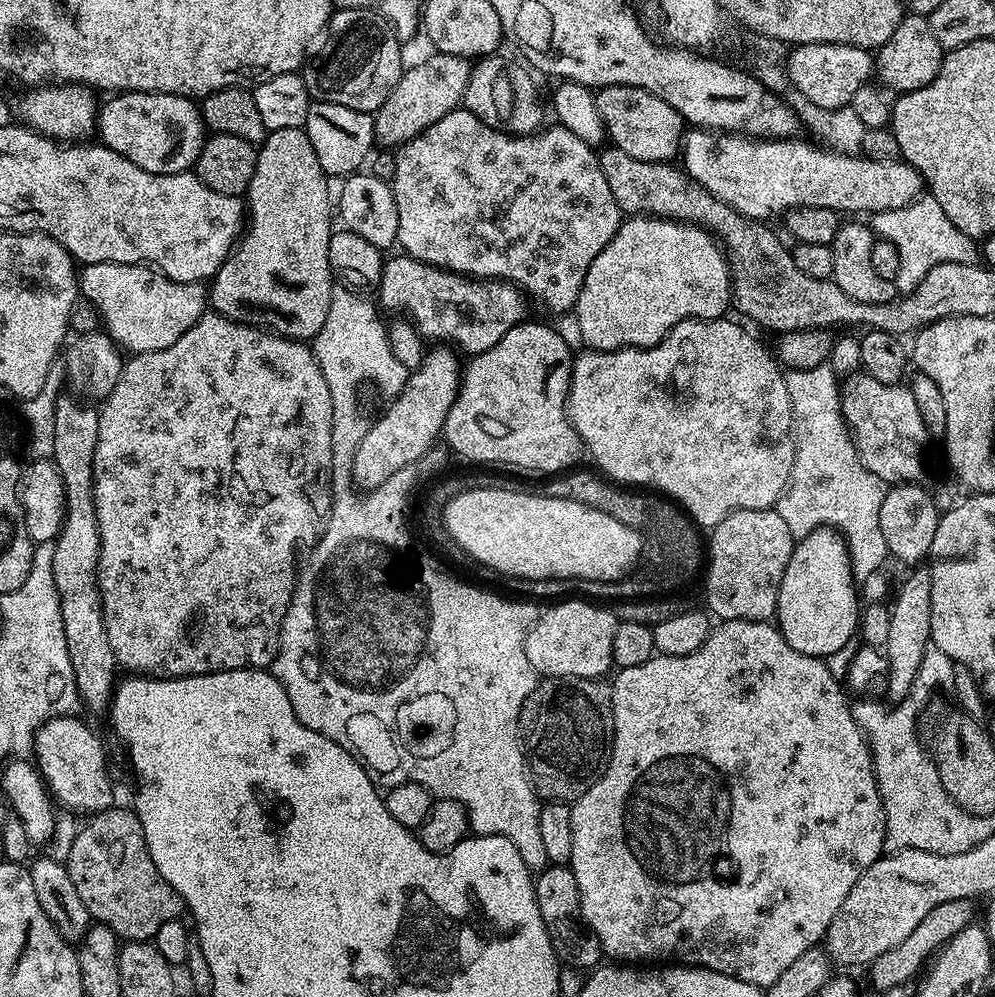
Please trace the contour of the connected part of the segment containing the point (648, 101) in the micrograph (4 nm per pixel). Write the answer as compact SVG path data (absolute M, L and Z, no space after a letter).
M619 84L606 86L596 92L598 114L602 114L602 122L606 136L618 150L626 150L630 158L638 158L638 162L662 164L677 159L682 148L686 131L686 122L662 98L650 94L641 88Z

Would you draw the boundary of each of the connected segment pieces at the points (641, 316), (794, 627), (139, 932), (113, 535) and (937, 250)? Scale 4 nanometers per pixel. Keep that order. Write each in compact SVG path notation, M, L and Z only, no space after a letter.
M630 216L621 223L602 254L590 262L576 299L574 317L576 328L591 351L617 352L620 348L654 346L683 320L719 320L731 304L732 270L721 245L707 228L657 216Z
M815 528L810 534L799 537L790 554L786 574L782 574L774 617L786 642L802 654L821 658L853 643L862 611L856 587L858 581L852 570L848 543L836 529Z
M131 807L103 808L101 812L87 817L88 825L77 834L68 848L68 873L70 882L74 882L74 890L78 890L78 898L86 902L89 917L95 923L110 926L117 937L124 942L148 942L153 939L158 926L177 919L182 912L180 895L158 874L158 866L154 866L154 858L150 858L150 850L146 846L146 838L142 834L142 822Z
M211 310L205 311L204 317L174 346L166 346L166 350L153 352L138 352L131 358L125 359L124 369L110 394L105 396L99 409L98 446L94 446L94 466L92 467L92 501L98 518L100 531L100 557L96 567L96 579L100 586L100 606L104 614L106 638L110 638L110 646L114 650L114 658L121 669L129 668L132 674L151 674L153 677L170 676L205 676L211 672L233 672L236 668L254 668L264 670L276 659L276 651L280 649L280 627L286 618L286 610L292 601L296 589L296 573L298 571L298 556L296 547L299 544L311 546L320 539L328 518L332 514L332 403L330 402L330 386L326 386L326 378L318 366L312 349L303 340L287 340L285 336L277 336L263 328L251 324L239 324Z
M921 194L917 200L898 210L877 212L871 217L870 227L879 239L890 242L898 250L898 274L894 281L897 293L912 292L934 266L942 262L962 262L974 264L978 260L977 241L971 240L950 218L946 218L942 206L932 196Z

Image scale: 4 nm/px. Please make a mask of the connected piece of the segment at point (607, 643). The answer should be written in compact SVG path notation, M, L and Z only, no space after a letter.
M564 598L553 604L556 604L553 608L545 612L543 609L537 615L524 640L530 666L534 666L534 670L544 678L573 676L594 680L607 677L608 668L613 667L614 630L618 623L615 611L584 598Z

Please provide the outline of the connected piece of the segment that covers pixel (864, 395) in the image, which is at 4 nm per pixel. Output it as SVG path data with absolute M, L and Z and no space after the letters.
M863 372L849 375L841 385L841 408L863 464L885 484L919 483L924 452L930 442L912 390L904 384L877 382Z

